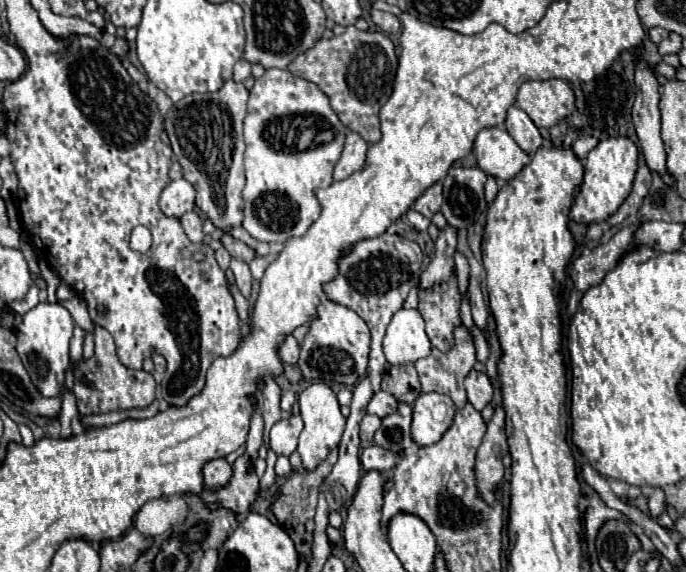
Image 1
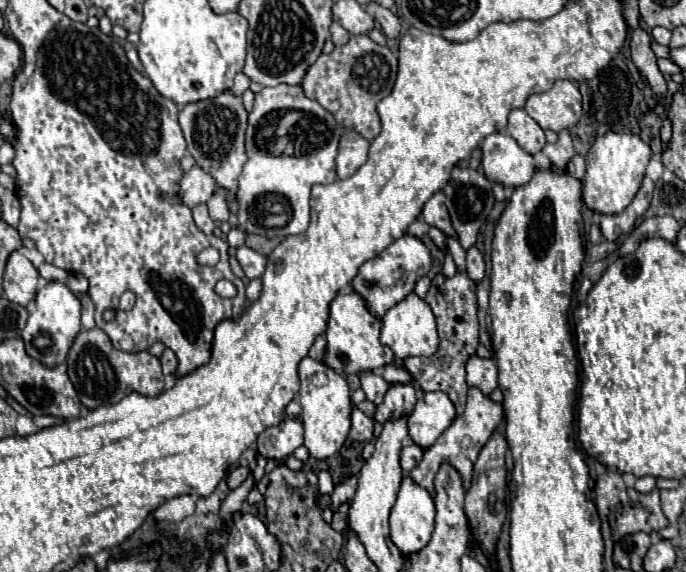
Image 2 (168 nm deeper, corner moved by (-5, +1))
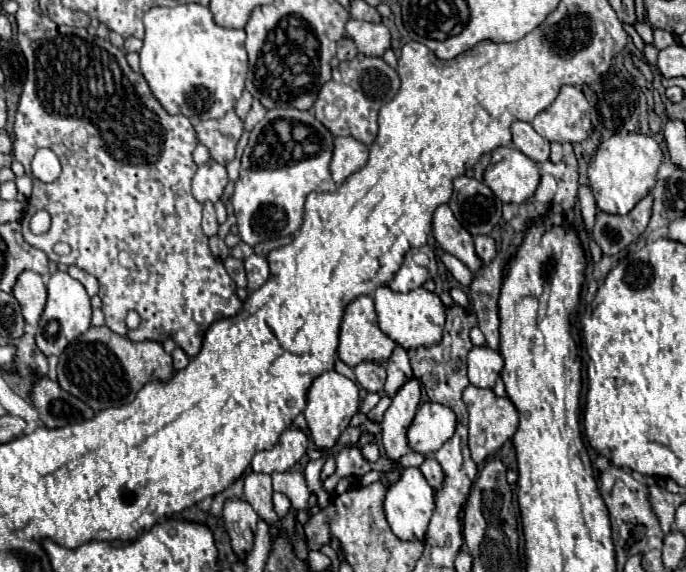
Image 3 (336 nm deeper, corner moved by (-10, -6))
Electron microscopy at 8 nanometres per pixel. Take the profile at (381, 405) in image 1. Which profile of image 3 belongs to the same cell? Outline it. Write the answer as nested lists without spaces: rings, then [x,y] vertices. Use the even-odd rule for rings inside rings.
[[[361,362],[353,368],[357,382],[367,390],[367,392],[383,392],[383,382],[385,382],[385,368],[379,362]]]

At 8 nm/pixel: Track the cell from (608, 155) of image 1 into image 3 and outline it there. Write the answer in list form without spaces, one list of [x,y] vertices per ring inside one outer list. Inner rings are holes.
[[[613,134],[605,140],[589,164],[589,186],[595,202],[609,214],[627,214],[645,198],[657,180],[657,170],[663,162],[663,150],[651,136],[643,134]]]

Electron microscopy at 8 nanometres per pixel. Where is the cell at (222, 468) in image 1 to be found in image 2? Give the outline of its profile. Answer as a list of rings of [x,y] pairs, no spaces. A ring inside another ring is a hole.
[[[236,467],[232,469],[228,475],[226,475],[226,483],[228,483],[228,489],[236,489],[246,477],[248,477],[250,469],[248,467]]]

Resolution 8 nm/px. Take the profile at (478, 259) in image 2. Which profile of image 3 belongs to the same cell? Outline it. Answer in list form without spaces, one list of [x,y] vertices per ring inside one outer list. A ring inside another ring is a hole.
[[[475,236],[475,252],[483,260],[483,264],[489,264],[497,254],[495,240],[491,236]]]

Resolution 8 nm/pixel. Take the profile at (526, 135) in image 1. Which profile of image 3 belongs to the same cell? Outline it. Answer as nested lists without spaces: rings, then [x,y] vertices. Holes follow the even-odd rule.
[[[519,120],[513,122],[511,134],[513,134],[513,146],[521,150],[525,156],[529,156],[539,164],[549,160],[549,140],[541,138],[529,122],[519,122]]]

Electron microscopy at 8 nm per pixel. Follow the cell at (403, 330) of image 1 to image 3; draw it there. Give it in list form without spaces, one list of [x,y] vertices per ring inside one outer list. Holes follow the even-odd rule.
[[[379,286],[375,290],[375,310],[379,318],[379,328],[405,350],[415,350],[419,346],[433,346],[441,340],[445,324],[445,306],[435,292],[415,288],[407,294],[401,294],[393,292],[389,286]]]

